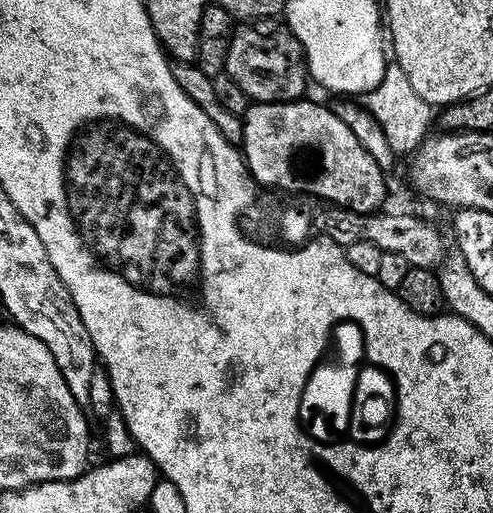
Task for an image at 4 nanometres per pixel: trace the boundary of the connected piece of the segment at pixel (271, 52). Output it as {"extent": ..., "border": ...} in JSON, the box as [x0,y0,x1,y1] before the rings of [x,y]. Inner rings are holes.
{"extent":[225,23,311,102],"border":[[[241,23],[233,30],[225,69],[243,87],[250,102],[296,100],[306,96],[305,84],[310,84],[311,69],[305,49],[288,28],[256,29],[253,23]]]}

